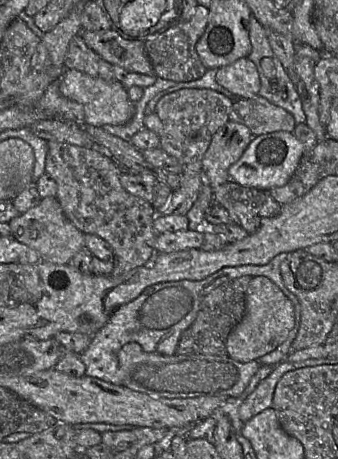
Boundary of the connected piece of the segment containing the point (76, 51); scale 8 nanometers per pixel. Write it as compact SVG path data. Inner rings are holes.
M81 34L75 35L68 47L64 59L65 69L75 69L91 77L105 81L116 80L113 65L105 61L84 42Z

